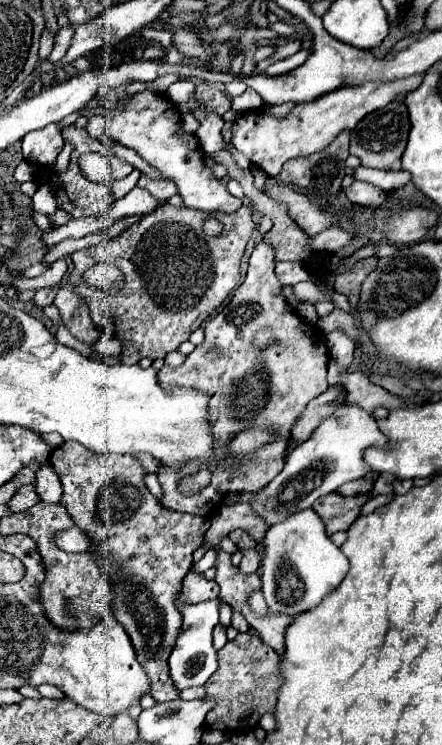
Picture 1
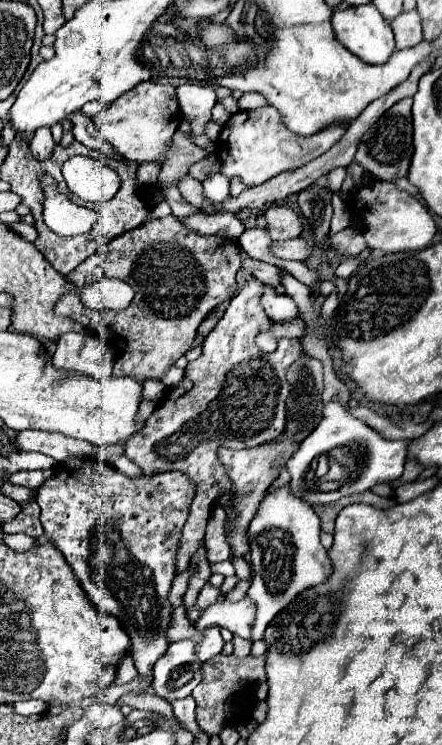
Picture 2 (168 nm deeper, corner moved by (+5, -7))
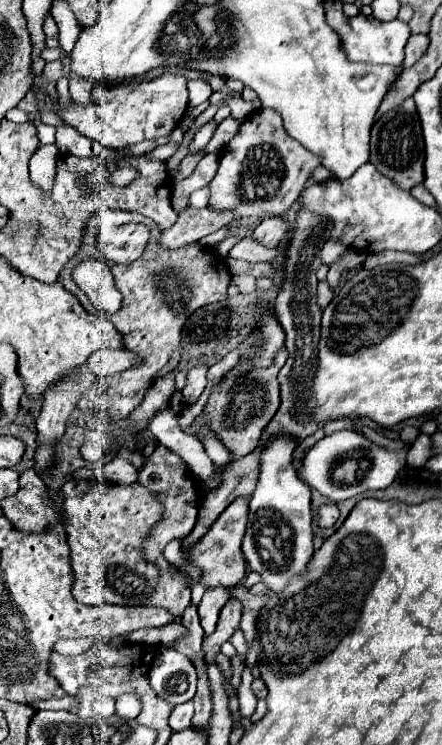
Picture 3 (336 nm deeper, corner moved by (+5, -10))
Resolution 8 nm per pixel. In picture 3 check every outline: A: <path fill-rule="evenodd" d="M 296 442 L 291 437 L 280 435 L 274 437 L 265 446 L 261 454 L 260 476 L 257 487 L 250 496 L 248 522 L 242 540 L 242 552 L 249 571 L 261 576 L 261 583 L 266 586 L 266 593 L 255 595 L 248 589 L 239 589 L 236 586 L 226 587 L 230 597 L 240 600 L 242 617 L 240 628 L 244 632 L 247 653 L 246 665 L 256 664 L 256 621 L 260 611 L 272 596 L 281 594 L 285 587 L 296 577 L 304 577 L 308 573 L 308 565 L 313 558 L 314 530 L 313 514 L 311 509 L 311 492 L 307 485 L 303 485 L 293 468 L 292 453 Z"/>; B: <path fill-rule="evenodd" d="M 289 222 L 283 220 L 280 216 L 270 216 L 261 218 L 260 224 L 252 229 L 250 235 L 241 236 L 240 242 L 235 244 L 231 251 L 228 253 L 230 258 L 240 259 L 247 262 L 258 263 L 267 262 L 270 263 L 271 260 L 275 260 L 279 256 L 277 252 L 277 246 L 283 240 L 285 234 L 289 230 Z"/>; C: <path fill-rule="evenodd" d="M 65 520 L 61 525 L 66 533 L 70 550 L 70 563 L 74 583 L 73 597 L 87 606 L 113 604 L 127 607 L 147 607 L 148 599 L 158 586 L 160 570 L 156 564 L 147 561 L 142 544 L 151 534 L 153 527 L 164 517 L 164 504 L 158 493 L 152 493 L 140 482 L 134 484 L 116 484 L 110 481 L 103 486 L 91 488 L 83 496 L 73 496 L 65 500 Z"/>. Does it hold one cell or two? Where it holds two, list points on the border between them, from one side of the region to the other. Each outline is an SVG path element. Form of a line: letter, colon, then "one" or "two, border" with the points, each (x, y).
A: one
B: two, border (250, 234), (256, 241), (269, 247), (276, 247)
C: one

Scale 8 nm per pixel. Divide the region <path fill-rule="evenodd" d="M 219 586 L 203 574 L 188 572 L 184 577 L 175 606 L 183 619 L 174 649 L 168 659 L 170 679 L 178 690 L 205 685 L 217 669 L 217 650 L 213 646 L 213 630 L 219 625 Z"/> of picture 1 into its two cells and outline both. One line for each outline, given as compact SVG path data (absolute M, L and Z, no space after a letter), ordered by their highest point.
M188 572L184 577L178 595L186 604L201 604L219 597L219 586L214 580L207 580L203 574Z
M179 597L175 606L183 619L174 649L168 659L170 679L178 690L205 685L217 669L217 650L213 646L213 630L219 625L219 603L221 598L207 600L201 604L186 604Z

